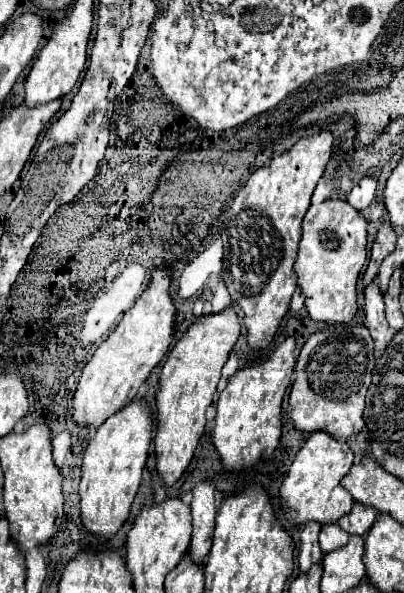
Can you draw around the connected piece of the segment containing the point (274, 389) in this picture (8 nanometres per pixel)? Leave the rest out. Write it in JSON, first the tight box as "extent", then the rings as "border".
{"extent":[213,337,295,471],"border":[[[285,337],[285,341],[269,355],[267,361],[243,367],[227,379],[217,403],[213,429],[213,443],[225,469],[239,471],[273,455],[281,437],[281,403],[291,383],[295,361],[295,339]]]}

